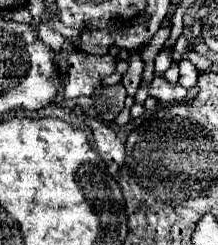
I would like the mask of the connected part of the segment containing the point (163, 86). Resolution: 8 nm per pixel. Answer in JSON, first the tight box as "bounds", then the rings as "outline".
{"bounds":[148,76,188,102],"outline":[[[154,76],[148,88],[148,94],[156,100],[164,100],[164,102],[172,102],[172,100],[184,100],[188,90],[182,88],[180,84],[172,84],[168,82],[164,76]]]}

